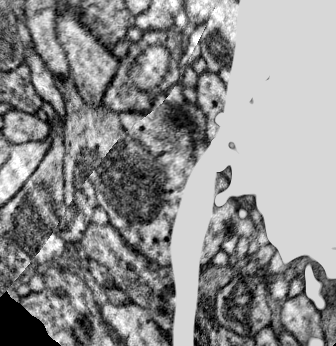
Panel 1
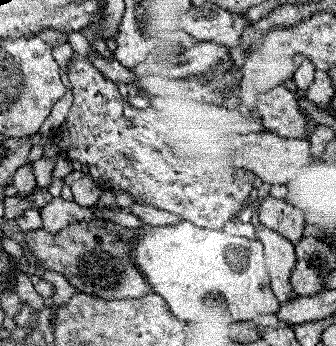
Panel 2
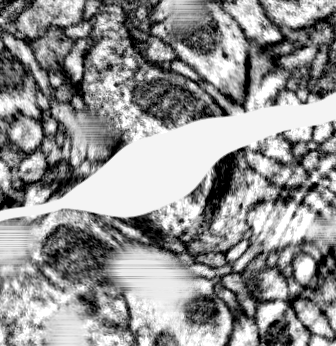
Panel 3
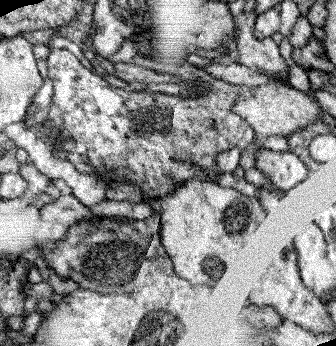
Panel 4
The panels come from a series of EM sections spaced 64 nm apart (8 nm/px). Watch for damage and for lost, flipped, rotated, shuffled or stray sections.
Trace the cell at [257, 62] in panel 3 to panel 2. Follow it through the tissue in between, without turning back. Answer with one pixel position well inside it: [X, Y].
[280, 110]

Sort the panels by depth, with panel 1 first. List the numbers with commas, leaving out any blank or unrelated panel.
1, 3, 4, 2

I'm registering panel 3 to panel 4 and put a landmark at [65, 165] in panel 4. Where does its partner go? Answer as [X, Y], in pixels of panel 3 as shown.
[70, 111]

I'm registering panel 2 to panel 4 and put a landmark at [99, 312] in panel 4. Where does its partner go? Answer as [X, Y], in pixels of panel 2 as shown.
[91, 320]

